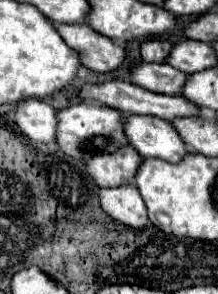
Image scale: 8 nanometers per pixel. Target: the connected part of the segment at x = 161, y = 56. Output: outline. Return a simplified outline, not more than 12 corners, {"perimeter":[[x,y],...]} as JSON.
{"perimeter":[[169,40],[141,44],[145,62],[167,62]]}

